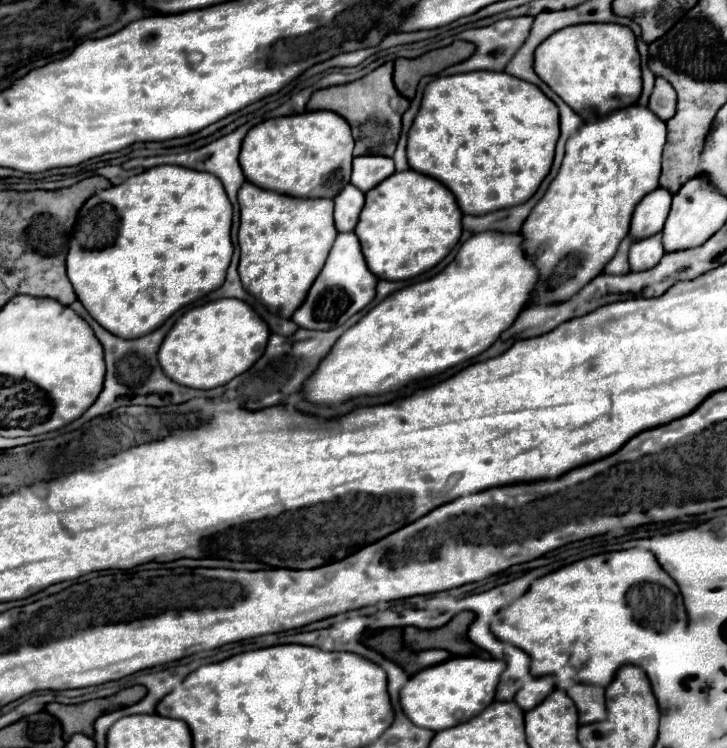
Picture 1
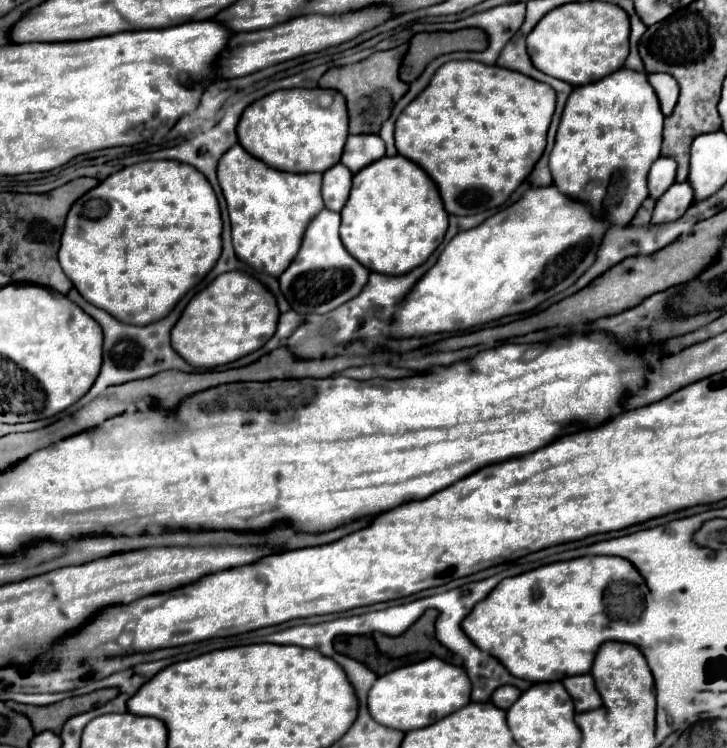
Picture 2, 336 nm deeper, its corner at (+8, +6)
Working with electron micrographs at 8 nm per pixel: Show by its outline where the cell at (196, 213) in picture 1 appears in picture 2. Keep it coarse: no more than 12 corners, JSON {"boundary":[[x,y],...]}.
{"boundary":[[150,160],[66,218],[60,266],[120,322],[148,324],[214,268],[204,174]]}

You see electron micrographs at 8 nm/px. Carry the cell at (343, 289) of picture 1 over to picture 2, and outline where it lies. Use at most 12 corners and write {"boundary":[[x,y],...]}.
{"boundary":[[340,214],[306,226],[280,288],[298,314],[356,298],[368,270],[338,238]]}

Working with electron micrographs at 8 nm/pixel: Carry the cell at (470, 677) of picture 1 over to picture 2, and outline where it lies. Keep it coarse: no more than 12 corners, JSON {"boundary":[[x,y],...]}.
{"boundary":[[396,668],[368,692],[370,716],[402,732],[470,702],[464,668]]}

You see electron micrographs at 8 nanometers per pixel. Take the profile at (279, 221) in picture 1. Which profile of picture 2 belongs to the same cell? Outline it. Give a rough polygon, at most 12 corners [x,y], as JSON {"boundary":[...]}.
{"boundary":[[240,144],[216,174],[236,256],[278,278],[324,208],[322,174]]}

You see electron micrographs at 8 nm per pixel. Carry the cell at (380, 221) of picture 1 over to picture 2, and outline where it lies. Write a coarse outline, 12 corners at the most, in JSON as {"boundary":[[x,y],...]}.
{"boundary":[[404,156],[356,172],[340,240],[400,276],[442,244],[436,184]]}

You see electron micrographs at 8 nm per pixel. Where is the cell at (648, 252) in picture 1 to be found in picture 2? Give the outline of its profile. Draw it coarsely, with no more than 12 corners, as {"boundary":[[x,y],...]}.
{"boundary":[[690,182],[658,200],[652,222],[672,222],[694,202]]}

